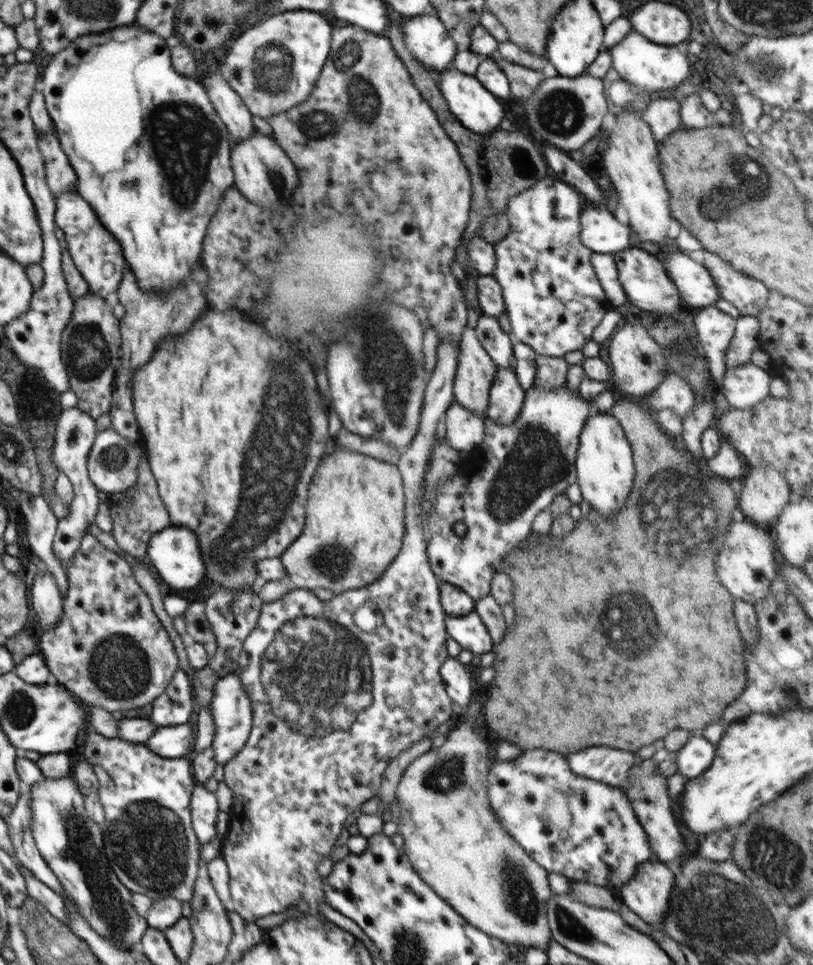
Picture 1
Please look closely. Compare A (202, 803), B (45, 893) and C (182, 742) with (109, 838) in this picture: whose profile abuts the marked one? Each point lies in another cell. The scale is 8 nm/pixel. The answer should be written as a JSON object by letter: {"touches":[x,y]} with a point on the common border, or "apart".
{"A":{"touches":[190,817]},"B":"apart","C":{"touches":[159,755]}}

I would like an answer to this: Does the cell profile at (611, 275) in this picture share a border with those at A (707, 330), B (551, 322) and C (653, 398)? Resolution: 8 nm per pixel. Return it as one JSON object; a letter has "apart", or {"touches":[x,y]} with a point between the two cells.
{"A":"apart","B":{"touches":[598,280]},"C":"apart"}

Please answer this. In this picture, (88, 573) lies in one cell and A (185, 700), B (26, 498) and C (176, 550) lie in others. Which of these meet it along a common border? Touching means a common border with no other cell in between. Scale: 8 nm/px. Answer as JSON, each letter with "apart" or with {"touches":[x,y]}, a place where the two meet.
{"A":{"touches":[165,687]},"B":{"touches":[68,585]},"C":"apart"}

